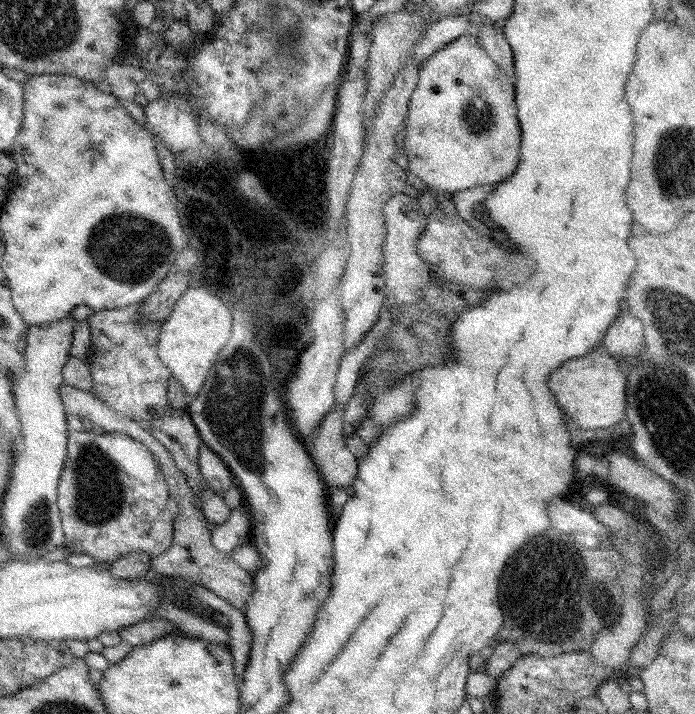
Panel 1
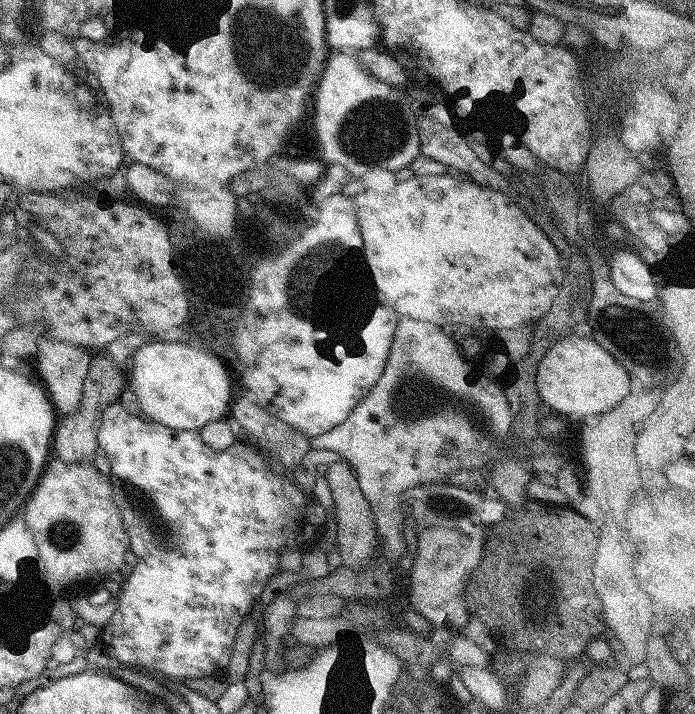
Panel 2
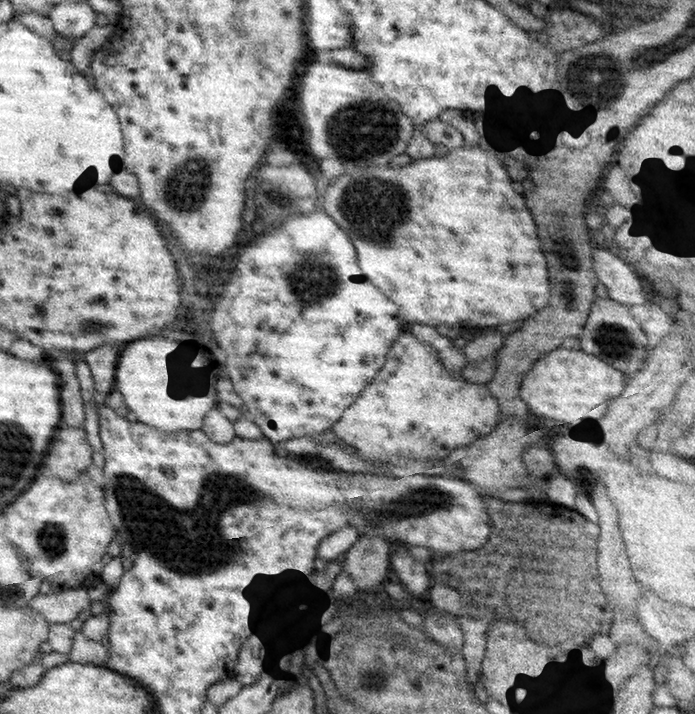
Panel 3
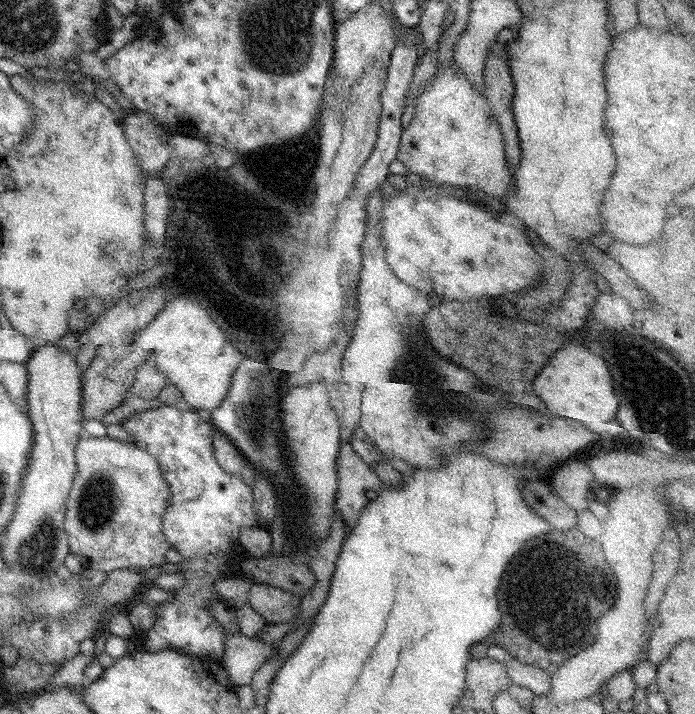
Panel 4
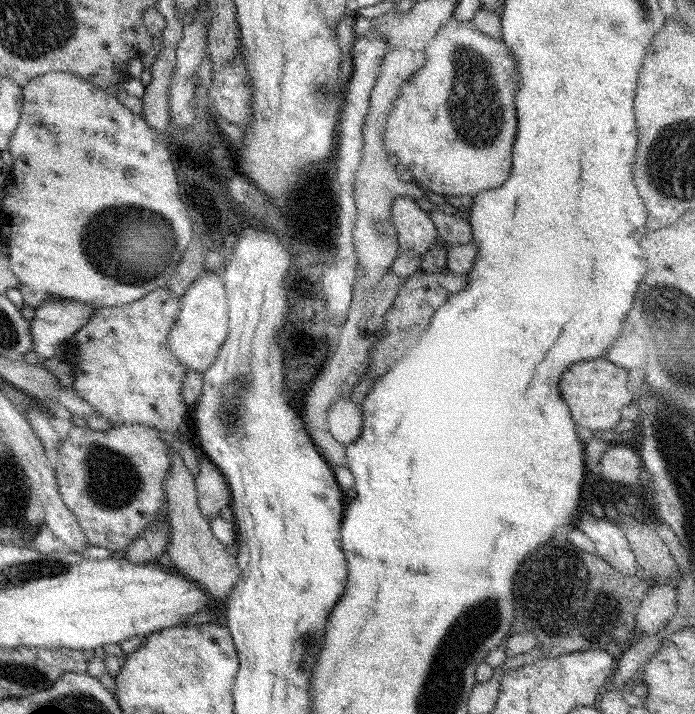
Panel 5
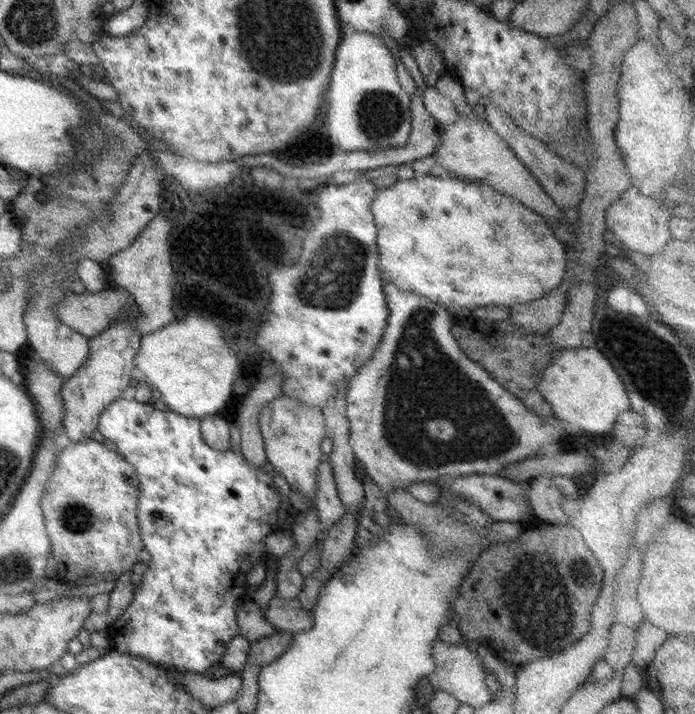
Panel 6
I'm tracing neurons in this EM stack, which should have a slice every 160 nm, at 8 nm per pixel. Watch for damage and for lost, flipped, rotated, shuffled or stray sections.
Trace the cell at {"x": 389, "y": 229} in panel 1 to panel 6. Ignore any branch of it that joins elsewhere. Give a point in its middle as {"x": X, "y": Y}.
{"x": 418, "y": 410}

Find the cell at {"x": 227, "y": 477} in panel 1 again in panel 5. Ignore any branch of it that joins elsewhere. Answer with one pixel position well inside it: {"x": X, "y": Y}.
{"x": 213, "y": 495}

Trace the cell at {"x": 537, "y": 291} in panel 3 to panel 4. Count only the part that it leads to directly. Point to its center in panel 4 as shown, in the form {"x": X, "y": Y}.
{"x": 441, "y": 245}

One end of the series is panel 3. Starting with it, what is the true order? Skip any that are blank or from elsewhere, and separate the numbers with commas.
3, 2, 6, 4, 1, 5

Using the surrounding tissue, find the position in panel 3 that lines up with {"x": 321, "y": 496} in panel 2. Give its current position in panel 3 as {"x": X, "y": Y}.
{"x": 316, "y": 489}

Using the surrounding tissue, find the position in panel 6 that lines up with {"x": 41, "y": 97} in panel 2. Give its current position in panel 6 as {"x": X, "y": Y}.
{"x": 43, "y": 88}

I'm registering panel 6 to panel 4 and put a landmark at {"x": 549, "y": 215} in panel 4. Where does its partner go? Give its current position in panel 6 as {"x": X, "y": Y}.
{"x": 560, "y": 217}

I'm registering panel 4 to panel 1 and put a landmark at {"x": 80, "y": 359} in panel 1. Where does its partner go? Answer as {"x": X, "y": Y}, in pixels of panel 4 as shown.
{"x": 91, "y": 361}

